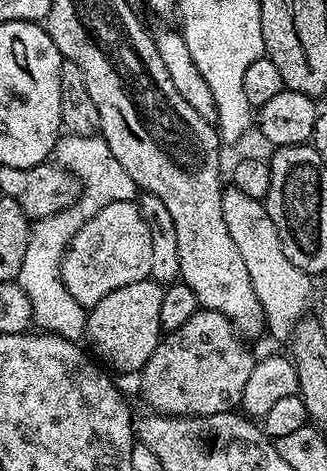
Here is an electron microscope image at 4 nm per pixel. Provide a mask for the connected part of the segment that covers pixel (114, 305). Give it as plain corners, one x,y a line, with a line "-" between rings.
147,278
112,290
94,304
87,311
85,334
93,355
120,372
140,372
162,337
160,307
164,292
163,285

